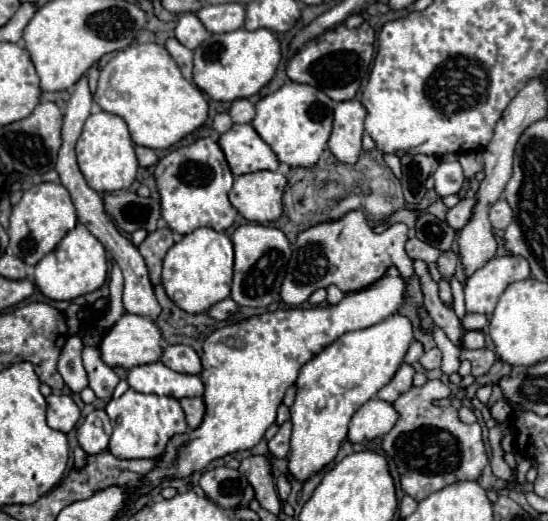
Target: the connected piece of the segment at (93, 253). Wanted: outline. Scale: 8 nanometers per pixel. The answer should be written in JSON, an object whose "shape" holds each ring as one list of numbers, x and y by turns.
{"shape":[[78,222,76,228,70,230,60,240,60,244,34,266,32,282,50,300,74,300,78,296,98,290,106,282,106,270,108,260,104,246,96,236,92,236,92,232,84,224]]}

